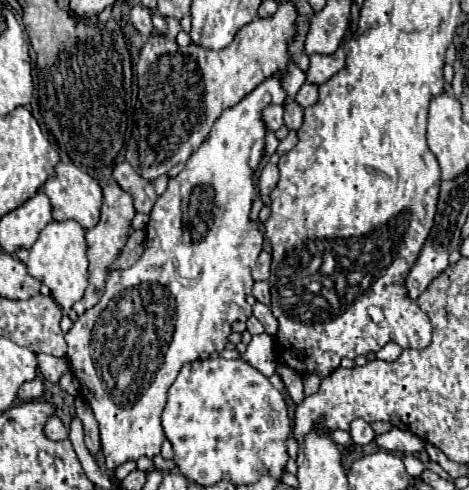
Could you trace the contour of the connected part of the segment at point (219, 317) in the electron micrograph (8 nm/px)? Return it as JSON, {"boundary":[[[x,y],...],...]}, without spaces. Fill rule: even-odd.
{"boundary":[[[286,69],[264,79],[252,93],[216,119],[208,141],[190,155],[182,173],[170,179],[164,195],[158,197],[150,213],[146,249],[140,259],[128,269],[110,271],[102,299],[86,315],[78,317],[66,333],[66,357],[74,377],[80,381],[80,395],[88,401],[100,425],[100,441],[108,469],[116,469],[130,459],[136,461],[142,455],[160,455],[164,441],[160,417],[166,407],[166,393],[176,375],[186,363],[202,361],[212,353],[220,353],[228,343],[232,323],[246,321],[252,315],[252,307],[246,303],[254,283],[250,271],[256,265],[264,241],[260,225],[248,219],[252,201],[256,199],[252,175],[264,159],[266,123],[262,111],[268,105],[284,103],[284,75]]]}

